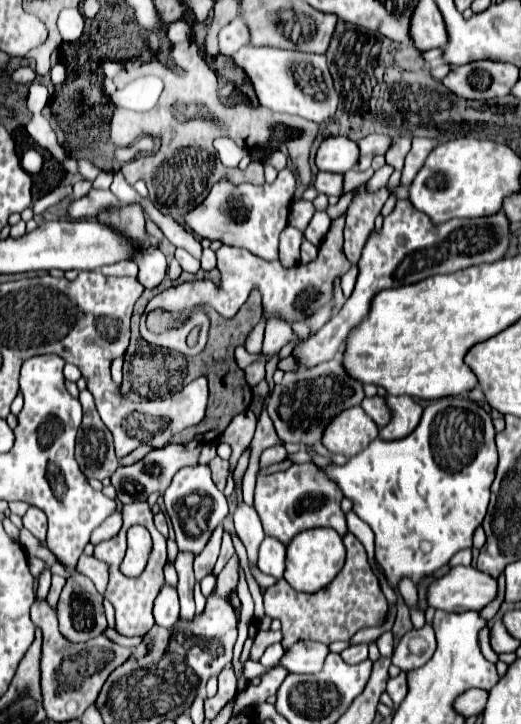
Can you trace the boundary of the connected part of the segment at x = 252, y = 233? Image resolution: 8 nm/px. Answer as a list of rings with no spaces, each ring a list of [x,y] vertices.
[[[284,168],[272,184],[234,186],[226,180],[212,186],[208,198],[186,214],[184,222],[190,230],[208,240],[222,240],[228,246],[246,248],[264,260],[278,260],[278,234],[287,226],[287,218],[296,196],[296,172]]]

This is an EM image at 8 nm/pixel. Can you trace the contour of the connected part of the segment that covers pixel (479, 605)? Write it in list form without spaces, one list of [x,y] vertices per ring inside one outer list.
[[[454,566],[446,576],[438,578],[428,586],[428,604],[436,610],[446,610],[446,612],[482,610],[496,596],[498,596],[498,580],[474,566]]]

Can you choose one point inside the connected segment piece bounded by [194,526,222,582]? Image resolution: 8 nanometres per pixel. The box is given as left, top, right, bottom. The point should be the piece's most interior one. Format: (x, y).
(203, 565)

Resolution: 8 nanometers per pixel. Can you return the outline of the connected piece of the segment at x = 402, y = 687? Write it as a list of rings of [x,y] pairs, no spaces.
[[[400,672],[396,678],[390,678],[390,680],[388,680],[388,688],[386,688],[386,692],[390,694],[390,698],[392,698],[394,706],[398,708],[398,706],[400,706],[400,702],[404,700],[404,696],[408,694],[406,674],[404,674],[404,672]]]

